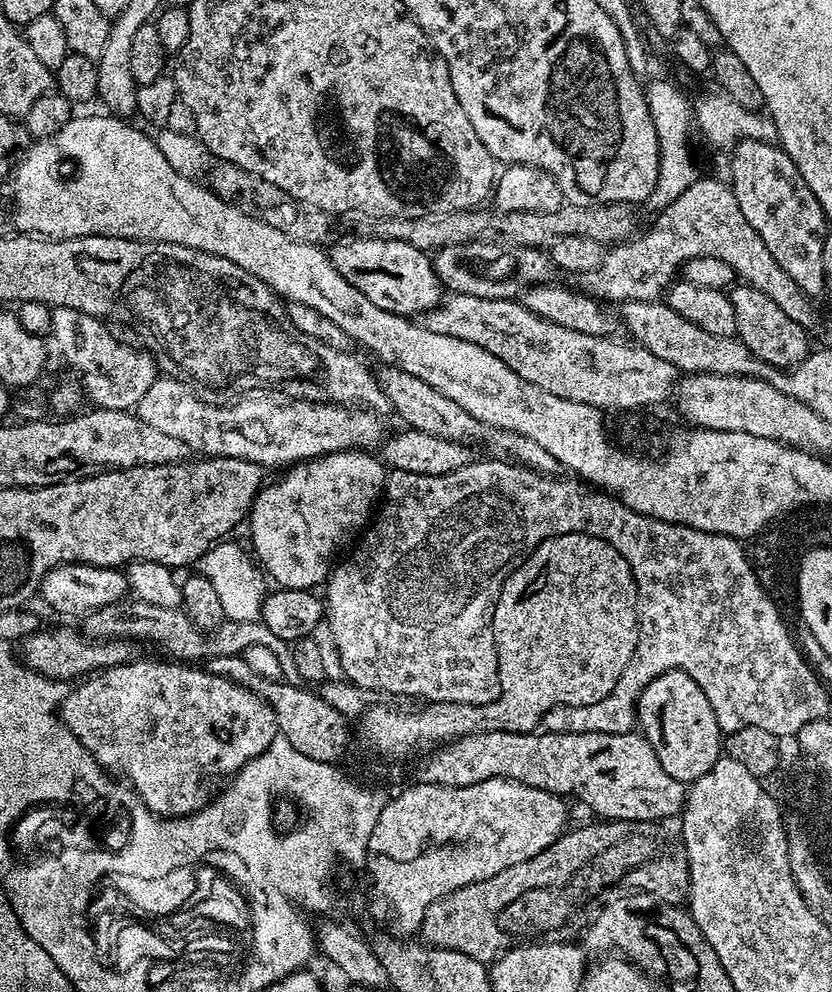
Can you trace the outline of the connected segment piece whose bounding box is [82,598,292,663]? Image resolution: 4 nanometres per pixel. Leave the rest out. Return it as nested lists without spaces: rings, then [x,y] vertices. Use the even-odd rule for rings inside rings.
[[[125,598],[102,606],[87,613],[82,622],[85,636],[92,636],[96,640],[135,640],[145,645],[153,644],[165,652],[163,653],[165,657],[178,662],[204,662],[219,656],[239,656],[244,653],[246,646],[258,645],[266,646],[281,663],[284,656],[288,656],[292,651],[292,644],[289,641],[278,638],[278,634],[274,634],[259,619],[238,622],[225,618],[222,623],[205,630],[199,628],[184,613],[183,607],[154,606],[154,602],[142,602],[135,598]]]

